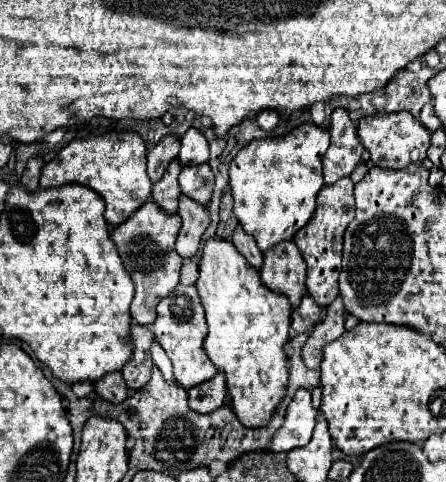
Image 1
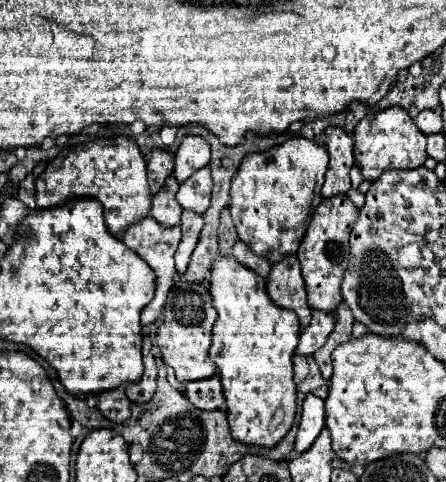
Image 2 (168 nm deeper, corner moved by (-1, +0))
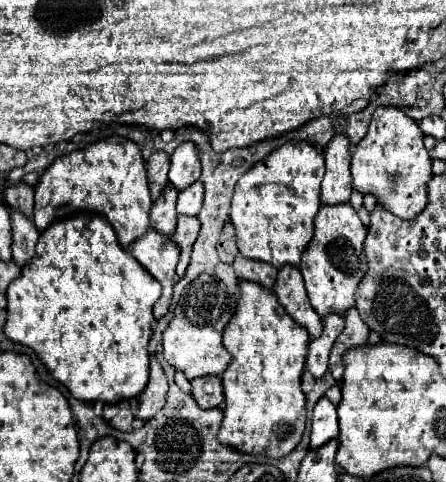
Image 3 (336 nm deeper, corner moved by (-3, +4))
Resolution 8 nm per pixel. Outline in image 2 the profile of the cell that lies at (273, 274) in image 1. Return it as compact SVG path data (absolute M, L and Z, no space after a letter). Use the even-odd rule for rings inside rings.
M294 254L284 256L278 264L272 266L270 276L266 280L266 290L268 290L270 300L276 306L294 310L302 326L310 324L310 308L306 302L302 270Z

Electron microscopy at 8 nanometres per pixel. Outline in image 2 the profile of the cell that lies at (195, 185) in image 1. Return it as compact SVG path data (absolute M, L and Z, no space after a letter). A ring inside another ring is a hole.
M206 166L202 170L194 172L188 180L184 180L180 184L176 200L180 202L182 208L204 214L208 210L208 206L210 206L210 188L212 188L210 168Z

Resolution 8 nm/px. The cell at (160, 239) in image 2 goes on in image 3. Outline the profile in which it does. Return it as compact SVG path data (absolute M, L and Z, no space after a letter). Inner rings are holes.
M148 230L144 236L140 236L130 246L132 256L150 272L160 284L162 284L162 296L154 306L154 316L160 320L172 302L172 288L174 288L174 276L176 276L176 264L178 264L178 246L172 244L170 236L160 236L156 230Z

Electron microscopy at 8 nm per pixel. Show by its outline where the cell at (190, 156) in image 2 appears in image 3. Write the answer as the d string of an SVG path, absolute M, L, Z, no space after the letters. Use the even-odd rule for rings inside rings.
M182 142L170 158L170 184L176 190L184 190L200 178L198 148L192 142Z

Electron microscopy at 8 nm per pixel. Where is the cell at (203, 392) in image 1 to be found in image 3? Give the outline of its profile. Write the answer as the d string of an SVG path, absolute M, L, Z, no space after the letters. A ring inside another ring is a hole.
M198 376L192 380L192 396L200 408L222 408L224 392L218 376Z

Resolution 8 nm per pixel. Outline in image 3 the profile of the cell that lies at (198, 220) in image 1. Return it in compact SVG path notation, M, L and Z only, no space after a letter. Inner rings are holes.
M178 216L178 226L176 226L176 232L172 234L172 242L178 244L178 248L180 248L180 260L178 260L178 266L176 266L178 276L184 276L184 272L186 272L186 266L190 262L192 244L196 242L198 232L200 232L198 218Z

